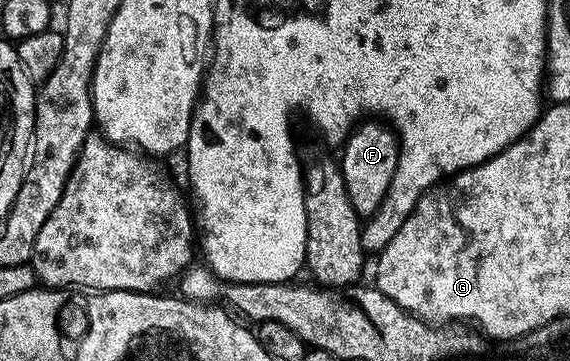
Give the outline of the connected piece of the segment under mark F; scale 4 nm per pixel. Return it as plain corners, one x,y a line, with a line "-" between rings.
377,119
362,120
345,138
339,164
343,171
343,183
347,183
347,195
351,195
351,207
355,207
358,217
372,217
383,199
388,197
389,188
395,179
400,150
397,134
388,124

